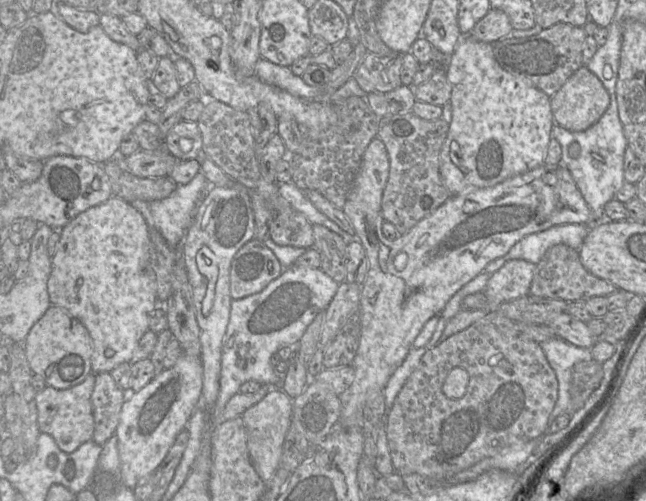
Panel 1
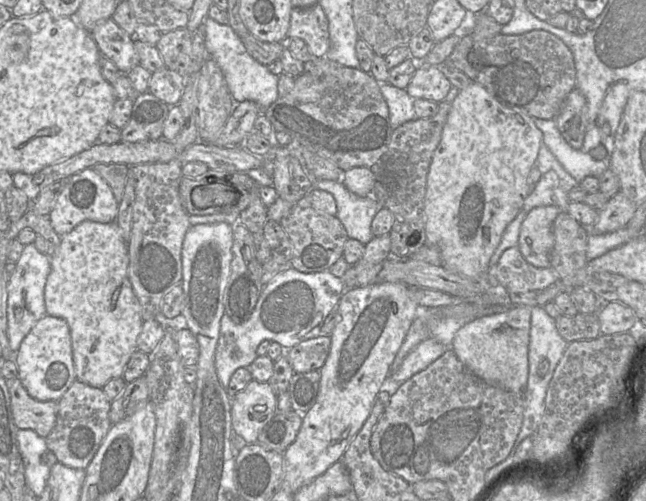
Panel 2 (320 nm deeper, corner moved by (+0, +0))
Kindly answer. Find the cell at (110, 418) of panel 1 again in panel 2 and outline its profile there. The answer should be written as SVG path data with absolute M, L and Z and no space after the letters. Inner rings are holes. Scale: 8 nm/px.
M77 379L72 383L58 400L56 423L46 437L46 445L58 462L74 469L85 469L89 465L112 425L109 419L111 401L102 388Z

